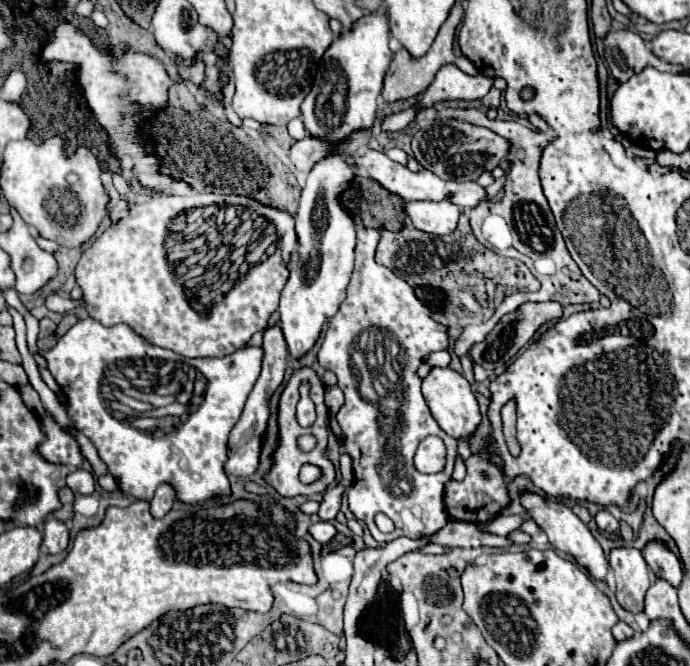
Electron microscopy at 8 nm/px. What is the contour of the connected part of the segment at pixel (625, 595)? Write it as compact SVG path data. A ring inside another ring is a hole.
M615 547L607 555L617 581L617 601L631 613L643 611L643 597L651 585L649 565L639 549Z

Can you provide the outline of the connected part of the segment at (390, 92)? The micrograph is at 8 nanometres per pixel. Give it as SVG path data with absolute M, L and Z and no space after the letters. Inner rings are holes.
M457 1L457 3L453 5L453 9L451 9L451 13L449 13L449 17L447 17L447 21L445 21L445 25L441 25L441 29L439 29L439 33L437 33L437 37L435 37L435 41L433 41L429 53L425 53L425 57L419 57L419 59L409 57L409 51L407 51L407 49L399 49L399 51L395 53L395 57L393 57L393 61L391 61L391 65L389 65L389 71L387 71L387 75L385 75L383 97L385 97L387 101L399 101L399 99L413 97L413 95L425 91L425 89L429 87L429 83L433 81L435 73L437 73L443 65L447 65L447 63L455 63L463 72L472 76L479 73L479 70L469 59L456 58L453 53L455 29L457 29L457 25L461 23L463 15L465 15L465 13L463 13L463 7L461 7L461 3Z

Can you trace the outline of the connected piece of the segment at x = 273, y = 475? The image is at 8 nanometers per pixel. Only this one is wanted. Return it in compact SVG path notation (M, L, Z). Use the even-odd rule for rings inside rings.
M301 367L301 369L297 369L297 371L291 375L289 383L285 385L285 389L283 389L283 393L281 393L281 397L279 397L279 407L277 407L279 447L277 447L277 451L273 453L273 465L271 465L269 473L267 473L263 479L265 479L265 483L269 483L281 497L297 497L297 495L323 493L323 491L335 481L335 475L337 475L337 473L335 473L335 467L333 467L333 463L327 459L329 413L327 413L327 407L325 407L323 397L325 397L325 385L323 385L323 381L321 381L321 377L319 377L311 367ZM303 379L309 379L309 383L311 383L311 399L313 399L313 403L315 403L315 407L317 407L317 421L315 421L311 427L307 427L307 429L303 429L303 427L297 423L297 419L295 419L295 407L297 407L297 403L299 403L299 383L301 383ZM307 433L315 435L317 441L319 441L317 447L315 447L311 453L303 453L303 451L297 447L297 437L299 437L299 435L307 435ZM303 463L313 463L313 465L321 467L321 469L323 469L323 479L319 479L319 481L313 483L313 485L303 485L303 483L299 481L299 477L297 477L297 473L299 473L299 469L301 469Z

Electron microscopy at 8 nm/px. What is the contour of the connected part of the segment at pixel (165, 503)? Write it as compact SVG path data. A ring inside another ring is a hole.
M161 485L157 491L155 491L155 497L151 499L151 509L149 513L157 519L165 517L165 513L169 513L169 509L173 507L173 489L169 485Z

